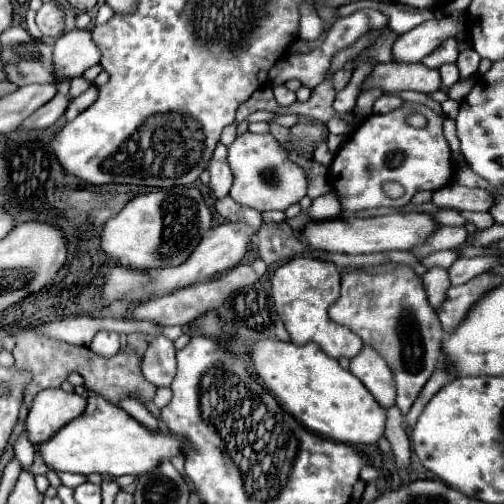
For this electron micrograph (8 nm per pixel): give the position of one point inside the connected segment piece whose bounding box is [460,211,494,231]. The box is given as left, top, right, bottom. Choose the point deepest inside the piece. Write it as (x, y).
(481, 220)

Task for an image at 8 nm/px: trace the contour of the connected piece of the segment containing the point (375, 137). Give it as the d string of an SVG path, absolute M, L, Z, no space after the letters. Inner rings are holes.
M404 103L400 109L384 113L384 115L370 115L364 121L358 123L356 131L350 135L350 139L342 145L342 149L336 153L334 163L330 165L330 183L340 195L340 205L344 211L358 211L358 209L374 209L374 207L402 207L406 205L414 193L418 191L436 191L448 185L454 175L454 165L450 159L450 147L442 135L442 117L438 117L432 109L418 105L418 103ZM408 113L422 113L426 115L426 127L412 127L408 125ZM386 181L398 181L404 185L406 193L400 199L390 199L382 191L382 185Z

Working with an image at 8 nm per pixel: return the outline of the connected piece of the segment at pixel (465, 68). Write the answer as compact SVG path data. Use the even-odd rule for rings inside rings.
M466 49L460 53L458 57L458 71L460 71L460 77L462 79L470 79L472 75L476 75L478 71L478 65L480 65L480 55L474 51L474 49Z

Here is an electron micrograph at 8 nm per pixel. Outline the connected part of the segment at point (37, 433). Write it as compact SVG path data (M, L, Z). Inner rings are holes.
M60 387L40 391L30 407L26 417L26 431L34 445L46 443L52 433L58 433L66 423L80 417L86 409L86 397L78 393L68 393Z

